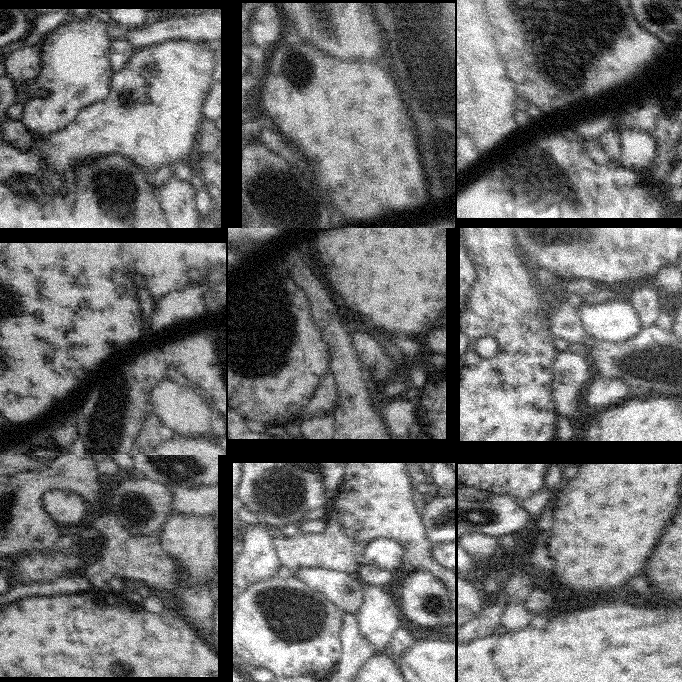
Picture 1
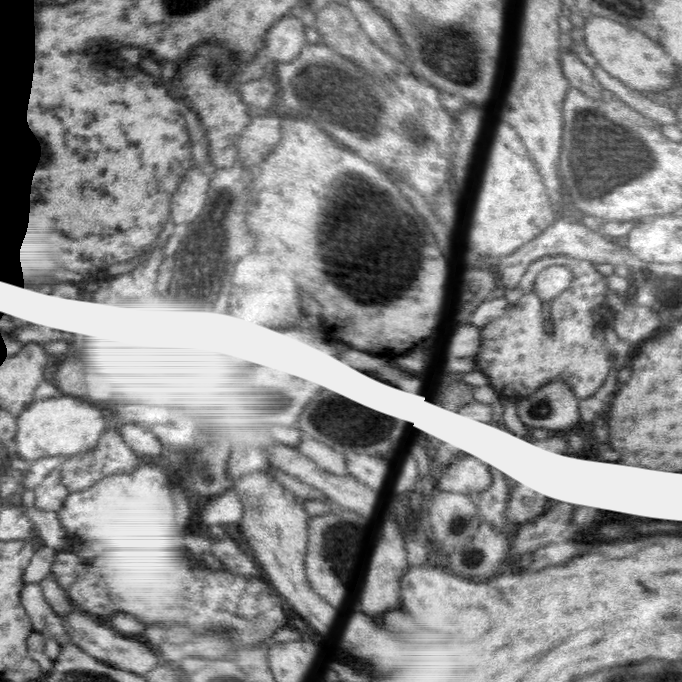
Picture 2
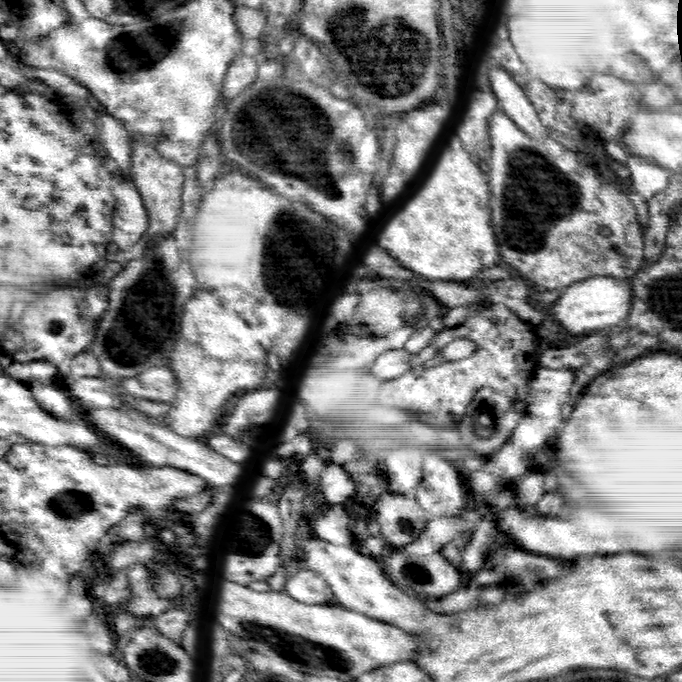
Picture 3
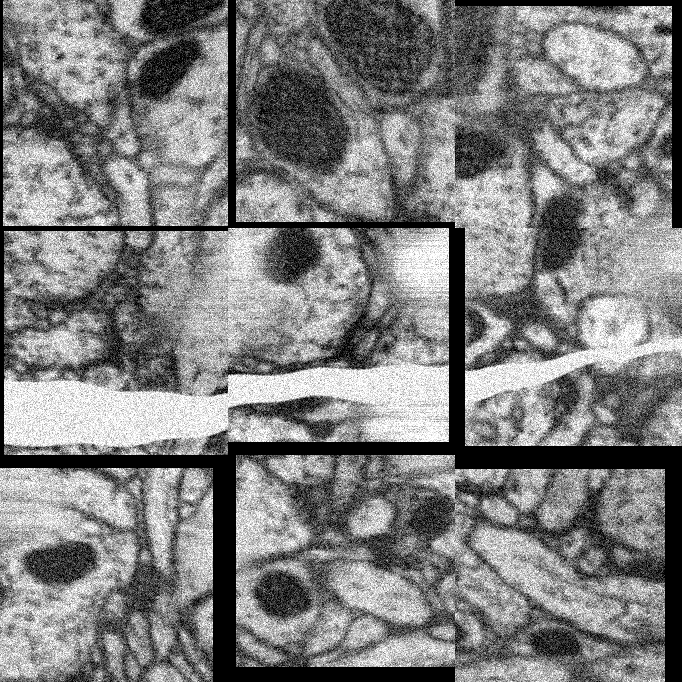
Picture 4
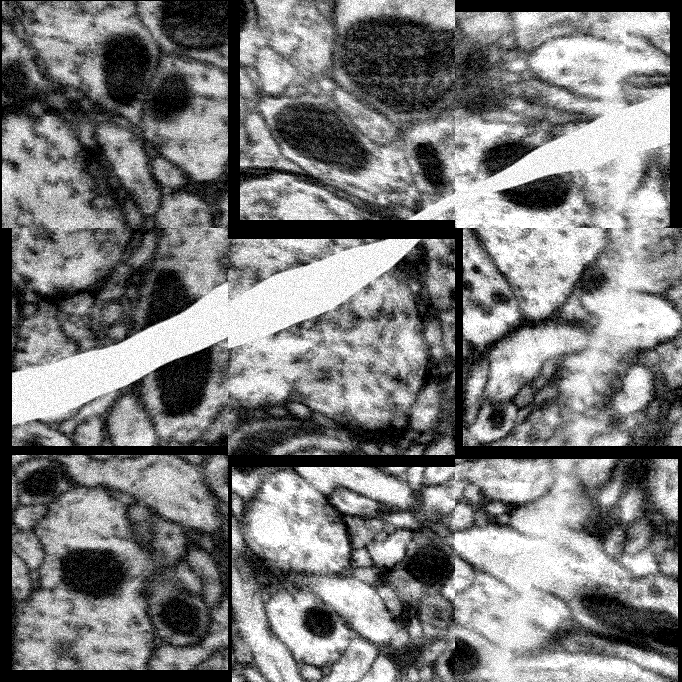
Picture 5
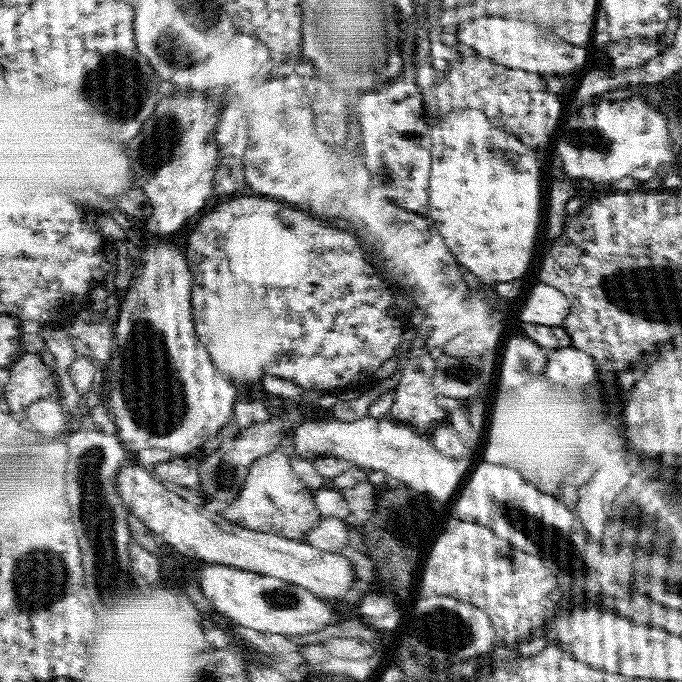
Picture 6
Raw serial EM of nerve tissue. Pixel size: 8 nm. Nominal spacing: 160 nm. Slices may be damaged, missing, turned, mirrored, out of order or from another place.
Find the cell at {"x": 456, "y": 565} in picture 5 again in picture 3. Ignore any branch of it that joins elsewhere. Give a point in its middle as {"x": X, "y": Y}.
{"x": 399, "y": 520}

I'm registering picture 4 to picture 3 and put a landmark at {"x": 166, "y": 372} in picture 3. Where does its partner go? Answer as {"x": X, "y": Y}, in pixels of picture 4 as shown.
{"x": 164, "y": 377}

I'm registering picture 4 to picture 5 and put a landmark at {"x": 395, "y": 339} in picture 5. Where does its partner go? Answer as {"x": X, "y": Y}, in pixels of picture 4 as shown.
{"x": 346, "y": 276}

